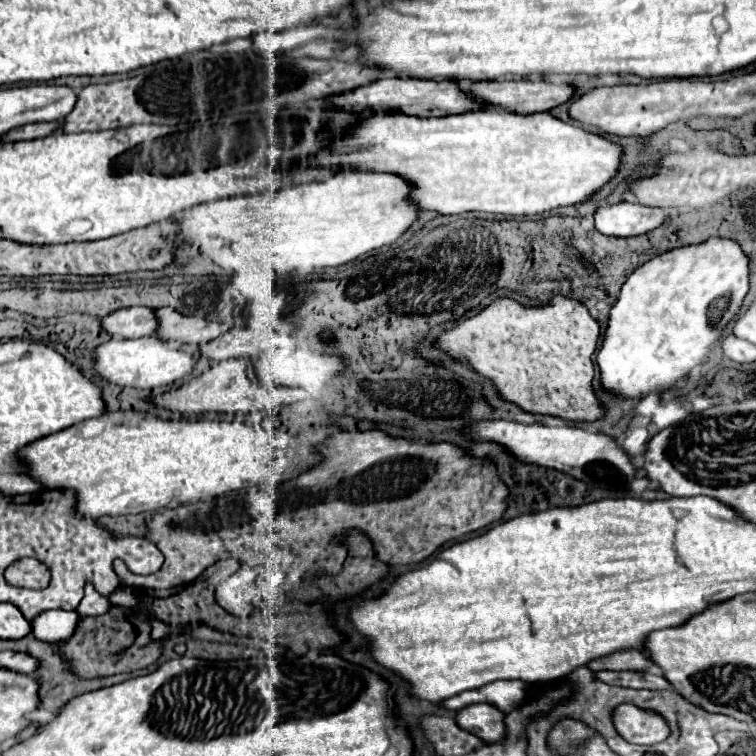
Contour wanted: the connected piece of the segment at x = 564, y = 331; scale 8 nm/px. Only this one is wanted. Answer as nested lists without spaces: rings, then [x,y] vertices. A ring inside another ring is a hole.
[[[556,296],[548,306],[544,308],[526,308],[520,306],[514,300],[498,300],[490,304],[484,312],[464,318],[458,322],[454,330],[446,330],[438,336],[438,348],[446,350],[454,358],[466,358],[470,360],[470,366],[476,368],[476,372],[492,378],[496,382],[496,388],[500,396],[508,402],[518,404],[526,412],[532,414],[550,414],[572,422],[592,422],[602,416],[602,408],[596,402],[596,394],[592,390],[592,378],[594,378],[594,366],[590,356],[596,350],[600,328],[596,320],[590,316],[590,312],[568,298]]]

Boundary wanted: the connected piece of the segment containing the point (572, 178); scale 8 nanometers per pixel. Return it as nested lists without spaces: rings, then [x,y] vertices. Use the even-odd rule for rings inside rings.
[[[490,108],[444,118],[372,116],[312,164],[400,174],[414,182],[412,198],[422,210],[534,216],[586,202],[618,174],[622,158],[624,146],[618,142],[562,122],[550,112],[516,114]]]

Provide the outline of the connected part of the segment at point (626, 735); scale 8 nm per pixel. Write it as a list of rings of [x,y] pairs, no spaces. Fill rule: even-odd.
[[[620,704],[614,710],[614,726],[618,734],[632,744],[658,744],[670,734],[670,726],[666,726],[662,714],[642,710],[634,704]]]

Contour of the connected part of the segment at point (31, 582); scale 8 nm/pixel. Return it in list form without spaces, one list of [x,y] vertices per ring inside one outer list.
[[[20,558],[6,568],[6,580],[20,588],[42,588],[42,562],[34,558]]]

